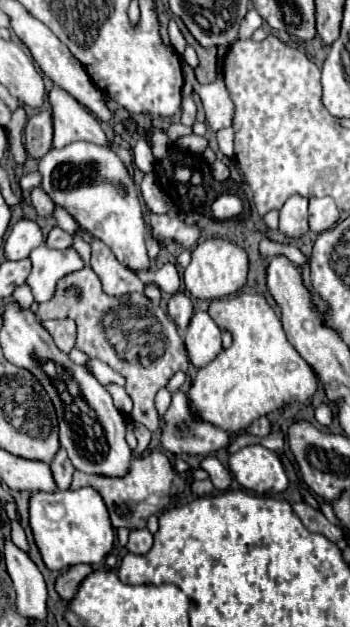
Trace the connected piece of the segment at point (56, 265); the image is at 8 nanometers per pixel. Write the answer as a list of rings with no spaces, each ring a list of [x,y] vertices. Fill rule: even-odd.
[[[41,245],[31,253],[31,263],[33,271],[27,277],[27,285],[37,303],[49,301],[55,293],[57,281],[73,271],[83,269],[85,265],[73,247],[69,247],[67,251],[59,251],[49,249],[47,245]]]

